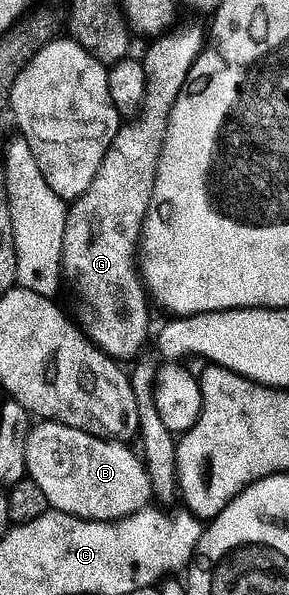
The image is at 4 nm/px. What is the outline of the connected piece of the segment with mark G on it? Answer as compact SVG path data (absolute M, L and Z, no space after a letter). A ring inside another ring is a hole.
M181 25L154 40L147 54L142 54L141 60L147 80L143 109L138 117L128 120L120 128L117 139L101 163L101 171L97 171L97 179L93 179L89 191L85 191L85 195L75 200L67 214L63 272L75 280L75 293L80 301L78 320L85 326L85 332L90 340L94 341L108 357L114 357L123 363L127 363L130 357L138 358L147 345L151 317L147 314L149 294L137 272L139 243L143 235L143 224L147 222L151 196L155 194L155 176L159 173L159 160L163 154L163 144L167 138L173 109L177 107L177 99L181 99L189 75L205 48L204 26L202 29L199 25Z

